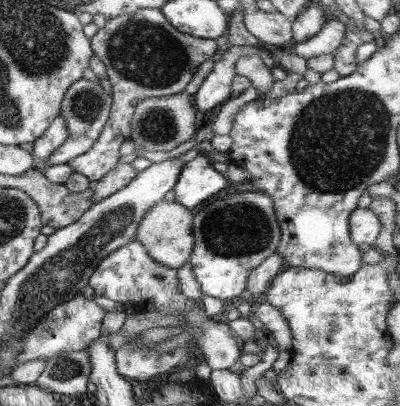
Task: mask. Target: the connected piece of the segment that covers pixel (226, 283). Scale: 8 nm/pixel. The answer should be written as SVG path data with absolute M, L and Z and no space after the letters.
M260 191L234 192L219 199L211 199L194 215L192 232L195 243L189 264L203 294L220 300L238 300L246 295L246 282L250 271L254 270L268 255L276 252L281 239L281 228L276 218L274 202L270 195Z

